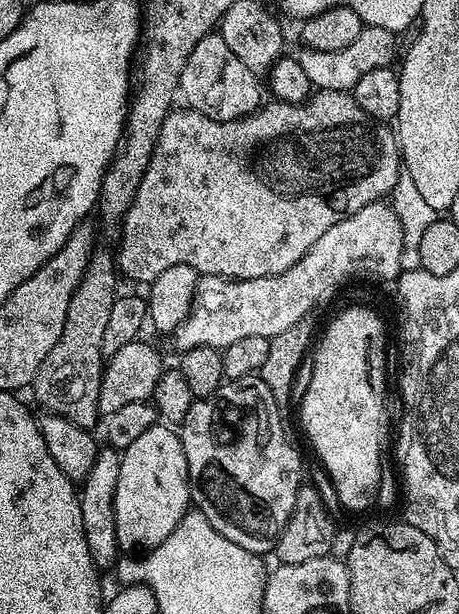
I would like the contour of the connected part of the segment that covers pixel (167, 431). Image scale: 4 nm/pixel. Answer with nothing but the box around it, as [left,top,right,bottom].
[114,424,190,552]

